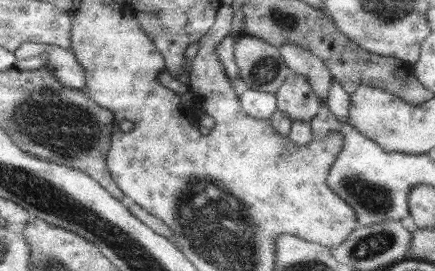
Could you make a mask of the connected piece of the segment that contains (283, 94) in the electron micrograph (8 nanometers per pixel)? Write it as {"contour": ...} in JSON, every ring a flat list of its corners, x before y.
{"contour":[[292,71,289,76,285,77,285,81,277,89,277,93,275,93,275,98,277,100,277,110,283,111,292,122,295,119,310,121,322,107,321,99,313,91,309,79,305,79,305,75,301,75,295,71]]}

